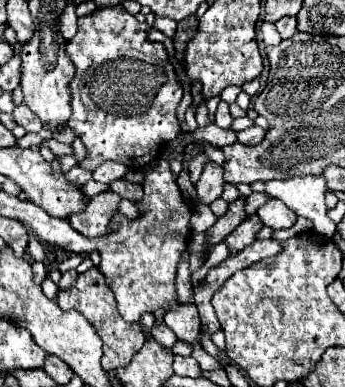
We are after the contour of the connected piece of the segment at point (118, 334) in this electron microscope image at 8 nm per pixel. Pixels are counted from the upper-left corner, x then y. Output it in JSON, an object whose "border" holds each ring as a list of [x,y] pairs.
{"border":[[[92,267],[92,269],[84,271],[84,273],[80,273],[78,279],[72,283],[70,289],[60,291],[60,293],[58,293],[58,305],[60,305],[60,309],[64,309],[64,311],[74,309],[74,311],[82,313],[82,315],[90,321],[90,325],[96,329],[96,333],[100,335],[100,339],[102,339],[102,343],[104,343],[104,347],[102,347],[102,349],[104,349],[102,367],[104,367],[106,371],[114,371],[114,369],[118,369],[118,367],[128,365],[130,359],[132,359],[132,355],[144,345],[144,329],[142,329],[142,325],[140,325],[140,323],[126,323],[126,321],[120,317],[118,309],[116,309],[114,293],[110,291],[110,287],[106,285],[104,275],[102,275],[96,267]]]}

